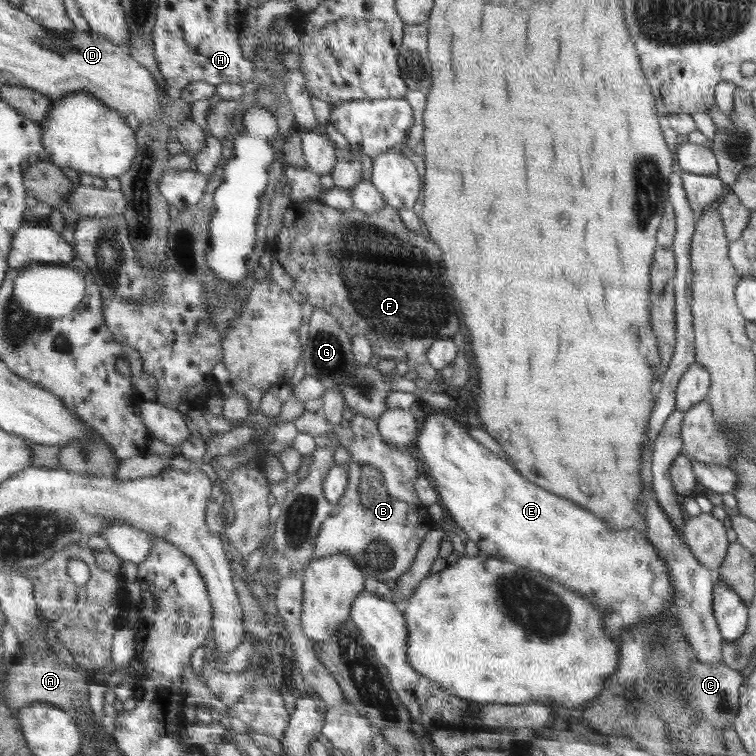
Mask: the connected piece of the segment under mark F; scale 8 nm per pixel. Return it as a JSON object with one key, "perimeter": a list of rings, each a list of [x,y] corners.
{"perimeter":[[[306,200],[291,202],[285,210],[275,248],[276,260],[292,276],[293,286],[314,309],[324,309],[334,316],[351,339],[359,333],[364,334],[370,341],[373,354],[381,360],[392,358],[407,363],[418,376],[431,382],[440,378],[442,373],[430,366],[428,351],[438,340],[451,339],[454,332],[460,331],[460,316],[463,314],[458,306],[448,306],[458,304],[458,300],[444,278],[442,263],[428,253],[430,243],[419,232],[410,230],[394,207],[387,205],[384,210],[366,214],[356,209],[338,210],[320,200]]]}

